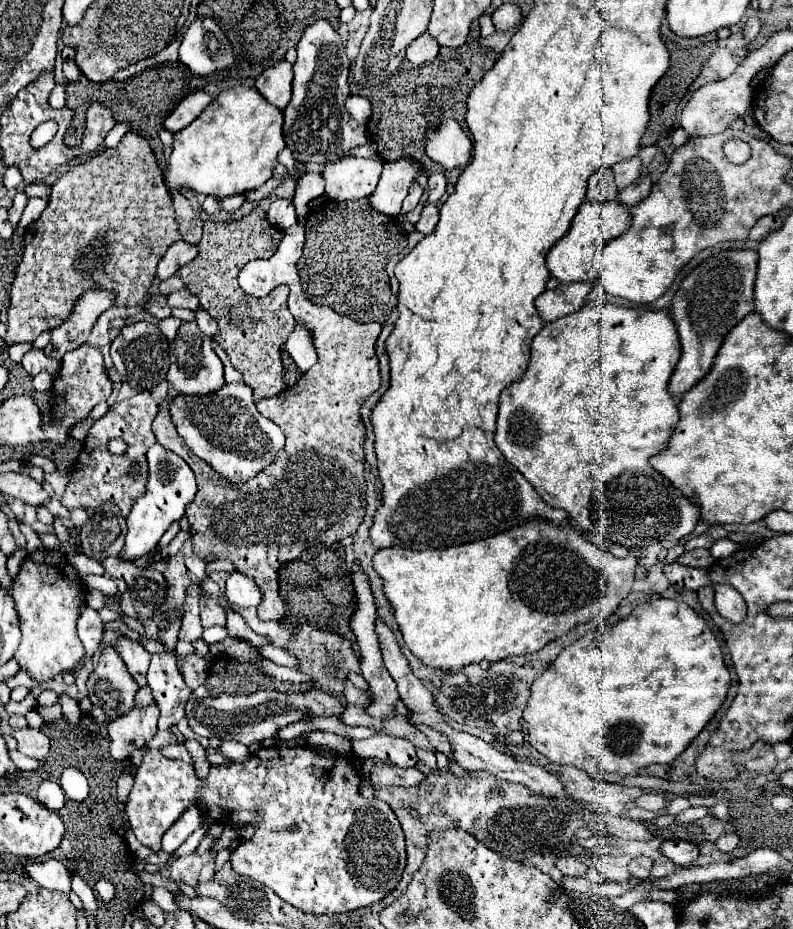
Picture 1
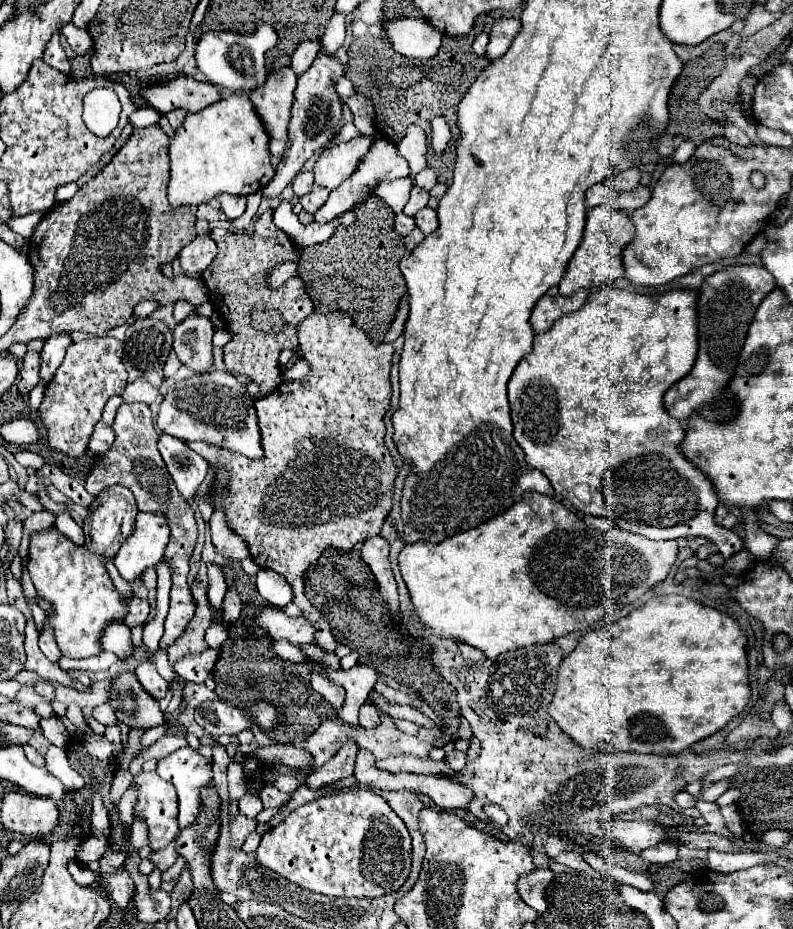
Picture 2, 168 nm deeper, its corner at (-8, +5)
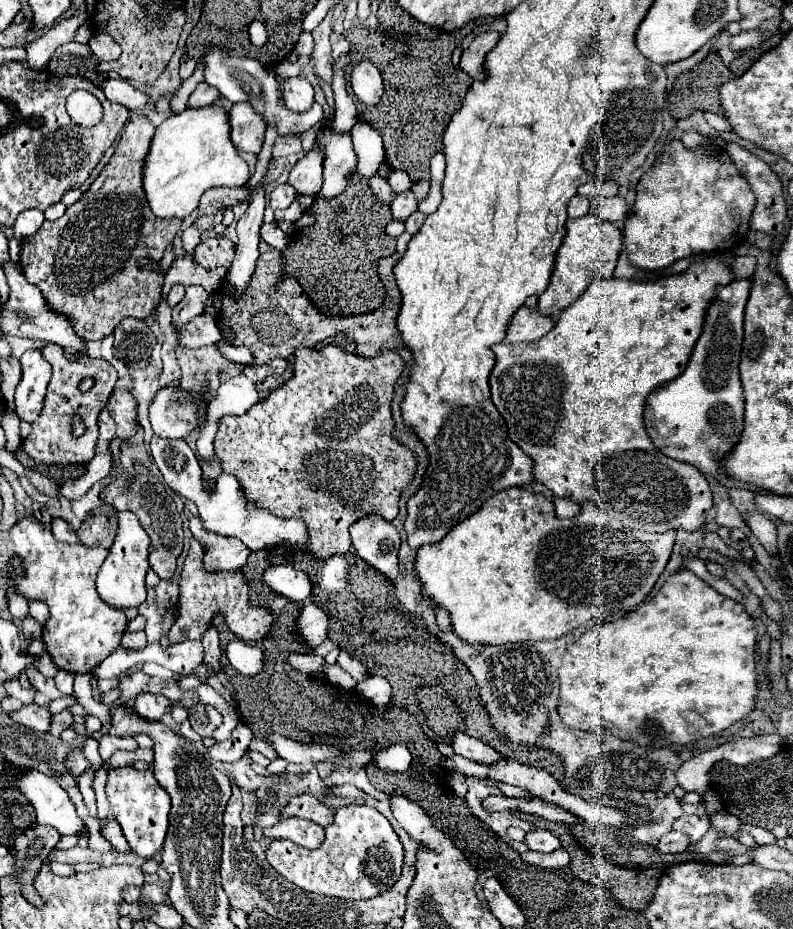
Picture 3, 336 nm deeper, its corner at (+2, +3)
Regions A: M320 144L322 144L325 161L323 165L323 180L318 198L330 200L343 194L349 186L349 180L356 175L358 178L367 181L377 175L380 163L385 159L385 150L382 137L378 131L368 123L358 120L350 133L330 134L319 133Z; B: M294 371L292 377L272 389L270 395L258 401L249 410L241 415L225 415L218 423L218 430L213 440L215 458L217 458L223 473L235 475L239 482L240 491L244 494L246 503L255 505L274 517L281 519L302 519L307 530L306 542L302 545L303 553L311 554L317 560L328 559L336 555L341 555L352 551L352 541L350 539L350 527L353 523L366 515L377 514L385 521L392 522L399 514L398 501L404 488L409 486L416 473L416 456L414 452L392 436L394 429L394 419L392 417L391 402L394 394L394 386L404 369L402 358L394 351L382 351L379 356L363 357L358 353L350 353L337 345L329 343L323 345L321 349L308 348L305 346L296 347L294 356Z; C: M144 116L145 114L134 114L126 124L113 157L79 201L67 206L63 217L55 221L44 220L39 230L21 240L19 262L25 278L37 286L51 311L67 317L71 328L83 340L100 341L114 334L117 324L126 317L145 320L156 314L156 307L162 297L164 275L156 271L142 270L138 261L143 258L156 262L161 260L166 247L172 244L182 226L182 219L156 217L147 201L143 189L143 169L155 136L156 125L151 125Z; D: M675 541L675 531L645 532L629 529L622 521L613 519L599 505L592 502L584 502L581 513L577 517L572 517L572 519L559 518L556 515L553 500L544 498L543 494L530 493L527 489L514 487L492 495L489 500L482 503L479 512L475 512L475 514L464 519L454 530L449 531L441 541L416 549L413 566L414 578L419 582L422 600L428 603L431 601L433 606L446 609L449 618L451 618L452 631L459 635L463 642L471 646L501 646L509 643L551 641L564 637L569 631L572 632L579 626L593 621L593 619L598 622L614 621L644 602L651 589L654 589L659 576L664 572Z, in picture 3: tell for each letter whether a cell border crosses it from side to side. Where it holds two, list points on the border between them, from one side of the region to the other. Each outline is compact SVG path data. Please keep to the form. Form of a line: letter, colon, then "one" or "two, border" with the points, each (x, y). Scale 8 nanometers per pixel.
A: two, border (350, 133), (357, 160), (355, 174)
B: one
C: one
D: one

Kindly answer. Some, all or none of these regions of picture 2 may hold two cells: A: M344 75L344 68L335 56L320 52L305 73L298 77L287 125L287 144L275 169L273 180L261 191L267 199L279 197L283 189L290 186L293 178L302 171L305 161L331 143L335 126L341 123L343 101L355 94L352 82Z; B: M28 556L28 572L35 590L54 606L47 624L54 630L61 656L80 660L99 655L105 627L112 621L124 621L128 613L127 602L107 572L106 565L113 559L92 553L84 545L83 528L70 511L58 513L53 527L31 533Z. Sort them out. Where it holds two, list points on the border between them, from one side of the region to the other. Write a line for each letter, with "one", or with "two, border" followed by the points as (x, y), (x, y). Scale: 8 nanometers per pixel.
A: two, border (343, 77), (341, 76), (334, 83), (334, 90), (342, 101)
B: two, border (54, 525), (71, 540), (83, 545)

